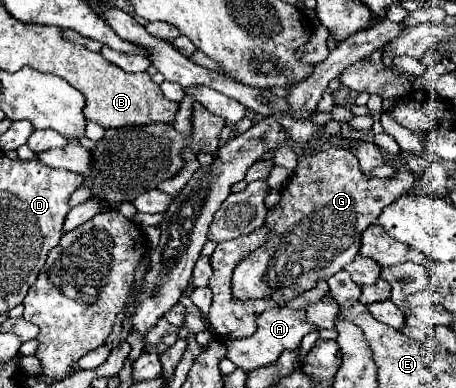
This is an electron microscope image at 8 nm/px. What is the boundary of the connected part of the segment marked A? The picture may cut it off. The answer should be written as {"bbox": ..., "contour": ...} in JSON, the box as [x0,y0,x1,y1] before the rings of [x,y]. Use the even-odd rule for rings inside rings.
{"bbox":[225,306,317,372],"contour":[[[289,306],[269,308],[257,318],[257,332],[253,336],[237,338],[237,340],[225,340],[227,358],[231,362],[235,362],[239,368],[243,368],[245,372],[249,372],[249,370],[255,370],[255,368],[261,368],[265,364],[275,362],[281,356],[281,352],[285,352],[285,350],[299,348],[301,338],[305,334],[313,332],[313,330],[317,330],[317,328],[307,322],[307,312],[305,310],[293,310]]]}

